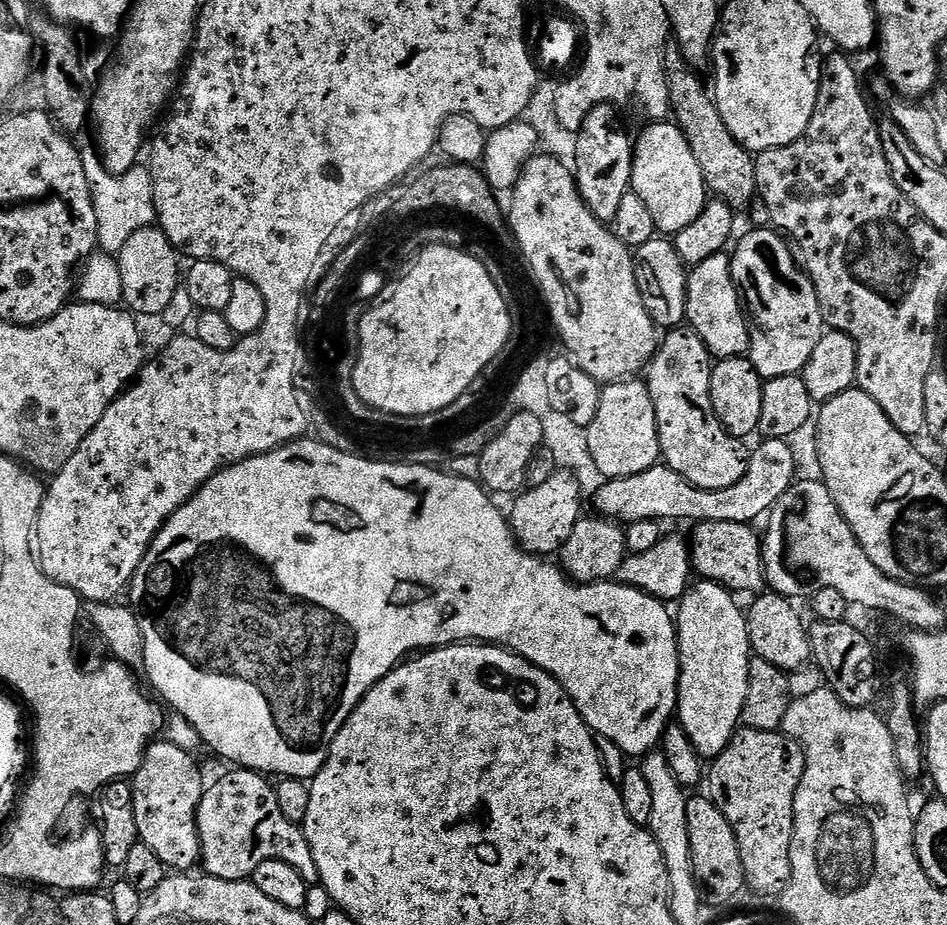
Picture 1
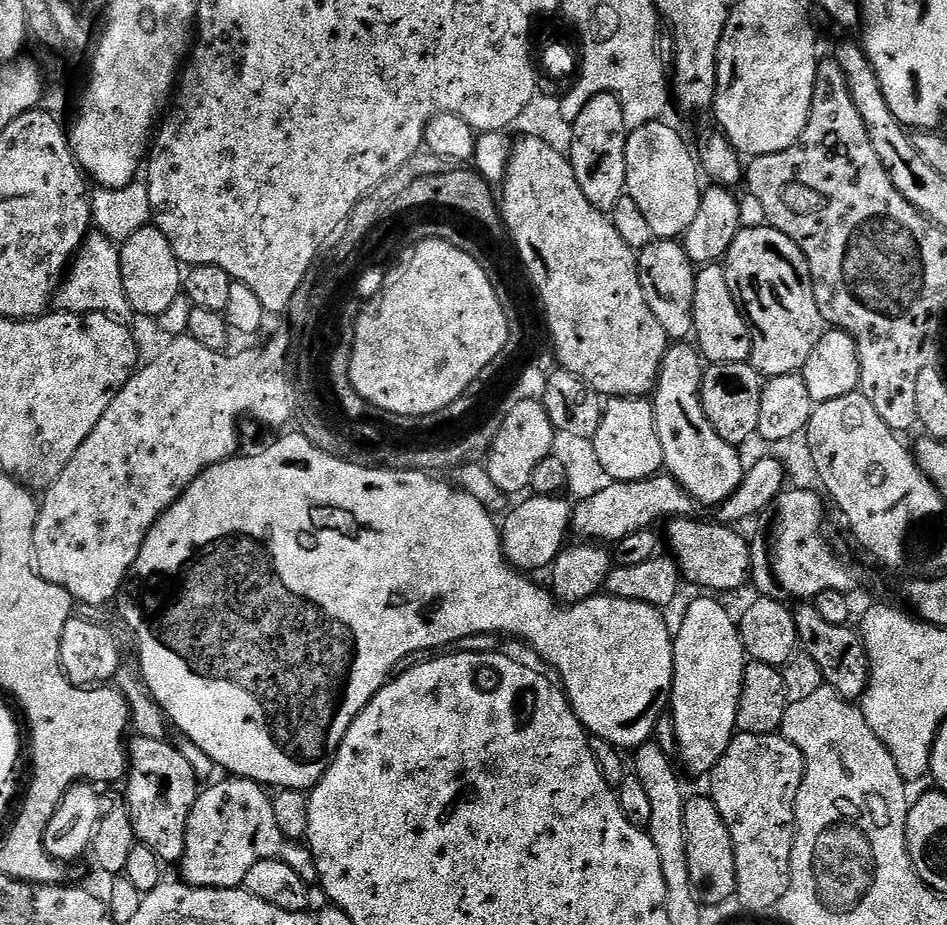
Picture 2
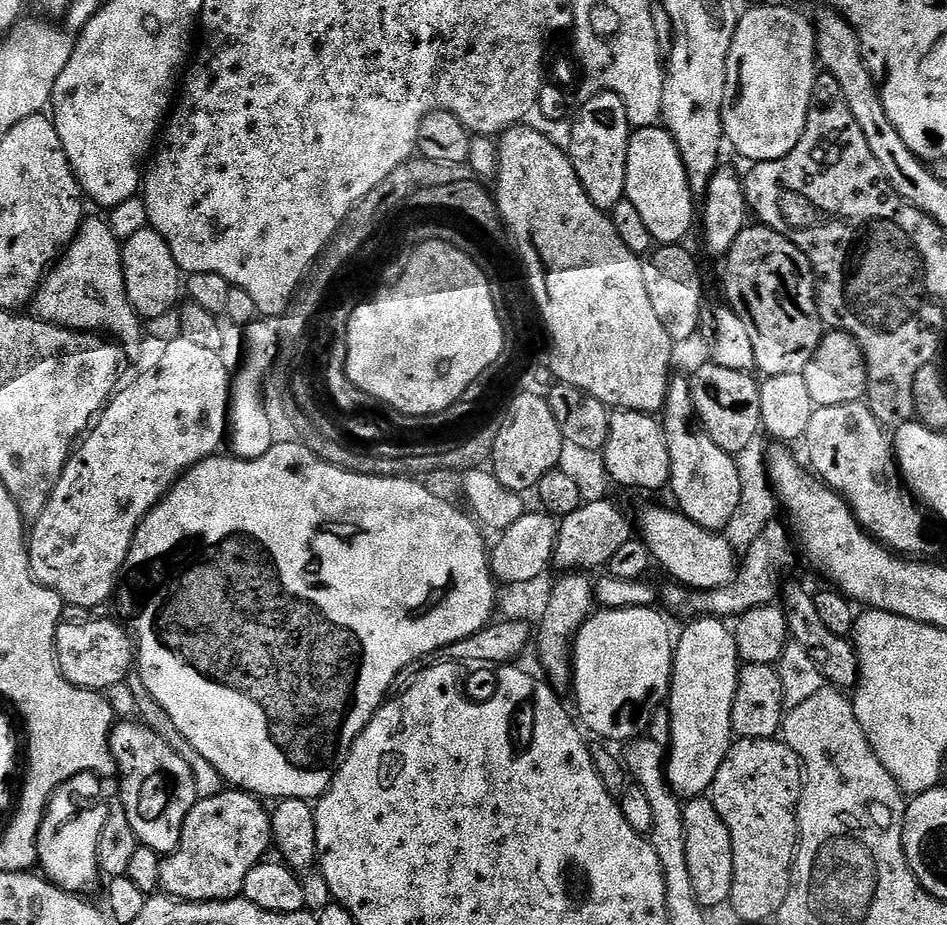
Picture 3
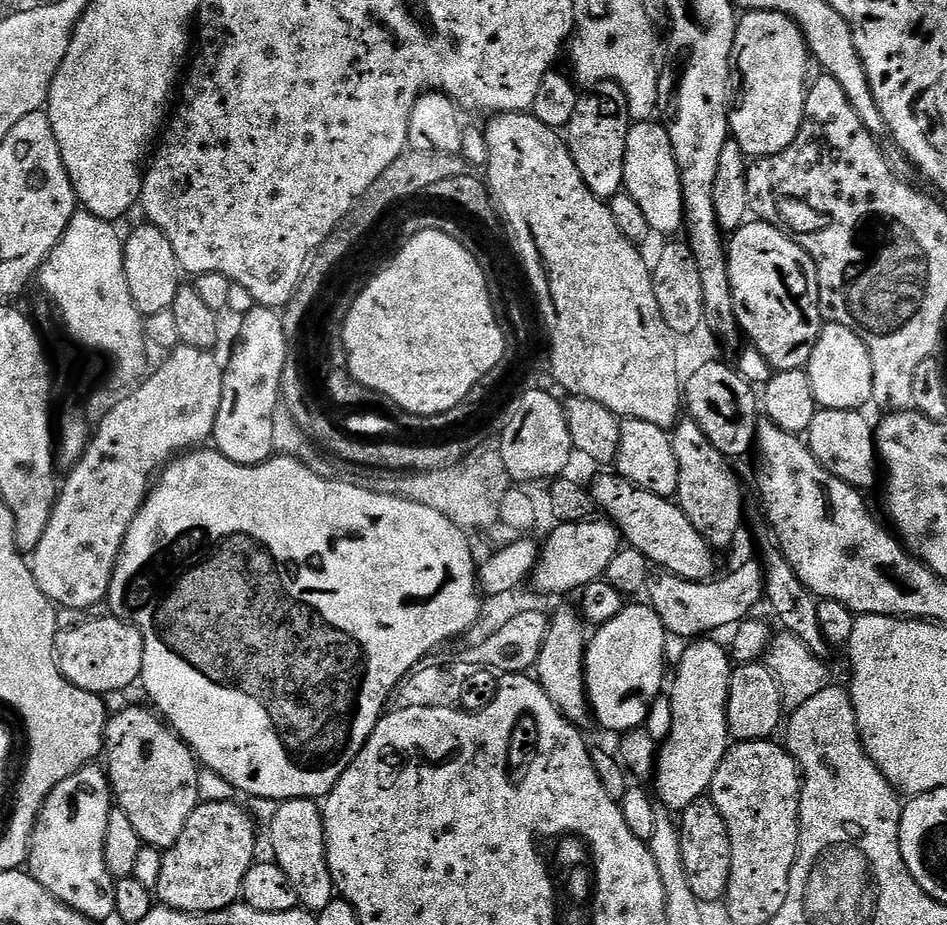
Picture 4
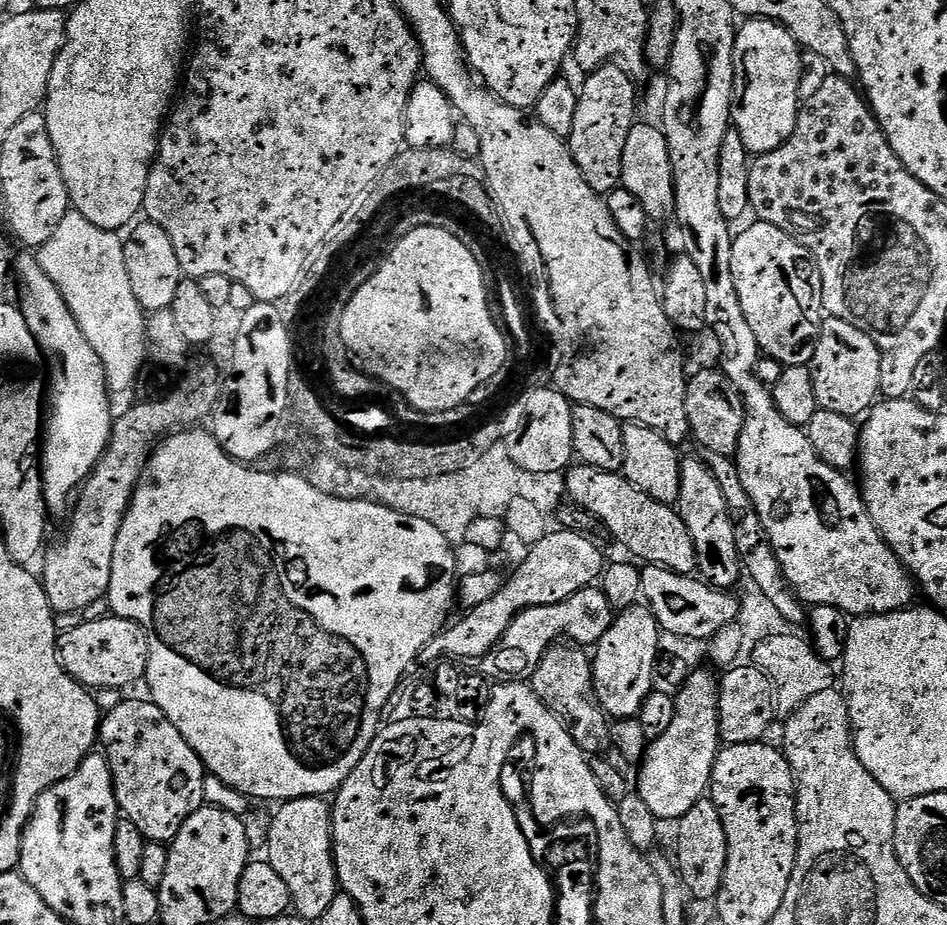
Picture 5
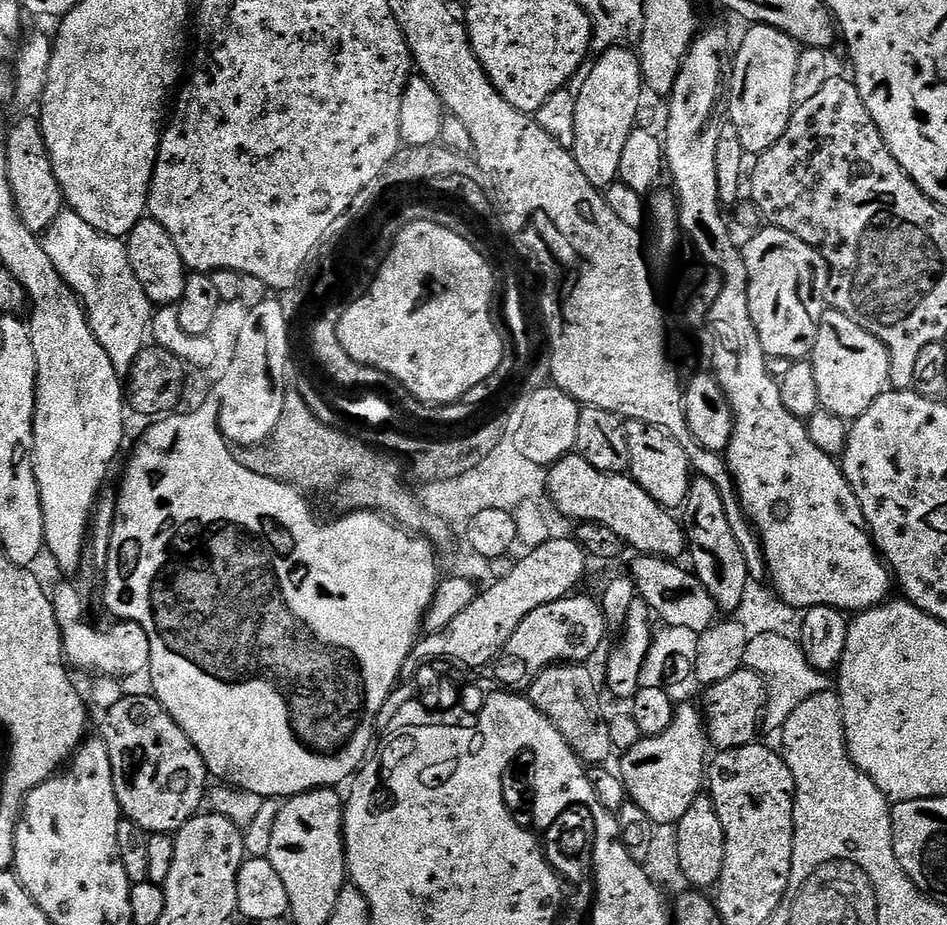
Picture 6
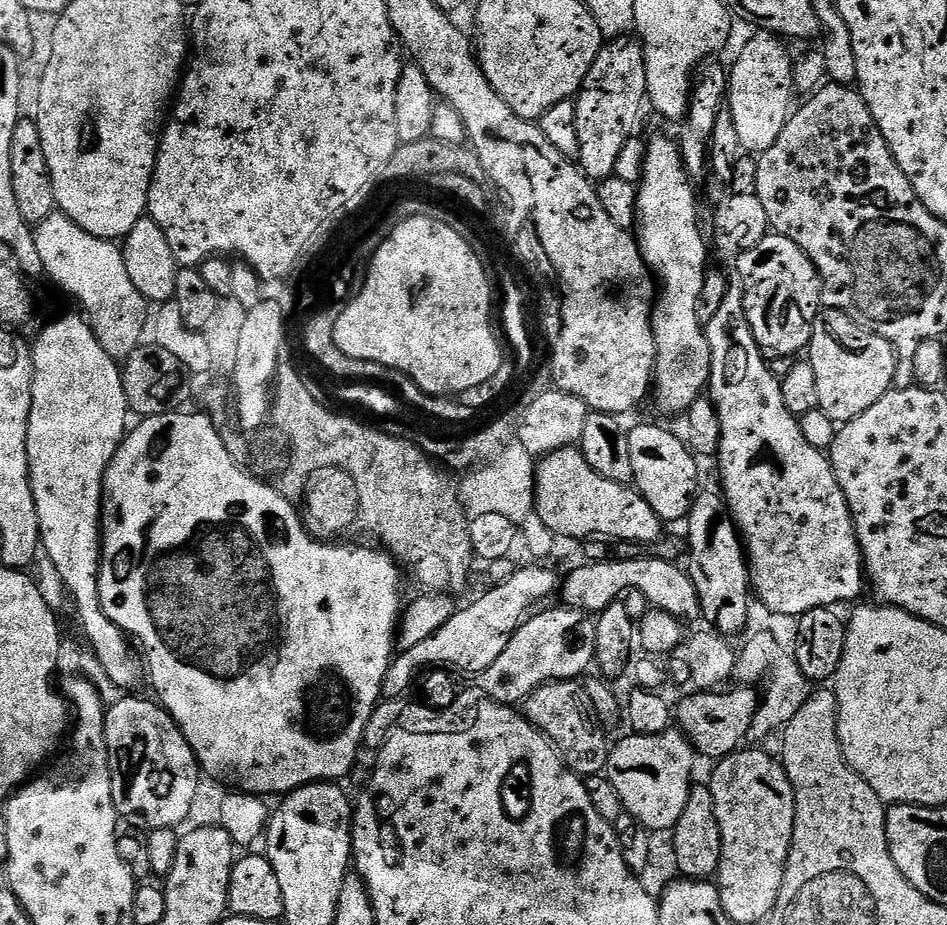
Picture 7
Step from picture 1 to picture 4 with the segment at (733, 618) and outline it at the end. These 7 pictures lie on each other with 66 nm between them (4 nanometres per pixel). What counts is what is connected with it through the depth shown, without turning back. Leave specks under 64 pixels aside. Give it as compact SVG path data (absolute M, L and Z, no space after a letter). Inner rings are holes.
M716 638L693 639L676 668L673 728L659 745L654 777L655 795L668 810L682 810L711 789L714 774L730 747L728 695L734 661L729 649L712 639Z

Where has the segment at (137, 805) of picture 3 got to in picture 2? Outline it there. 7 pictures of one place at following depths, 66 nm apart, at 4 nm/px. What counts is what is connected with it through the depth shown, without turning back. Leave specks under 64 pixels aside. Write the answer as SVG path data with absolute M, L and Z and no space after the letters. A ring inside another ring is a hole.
M137 735L132 744L127 745L128 770L126 773L126 785L128 784L128 797L126 803L128 813L132 816L132 825L136 831L136 839L139 843L150 846L154 854L158 854L161 862L179 862L184 856L186 846L186 822L190 818L190 810L194 806L198 795L198 781L191 769L189 762L177 750L175 743L167 739L155 740Z

